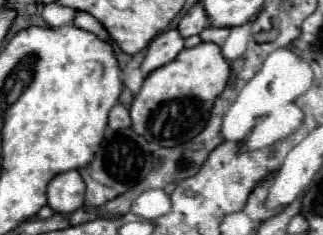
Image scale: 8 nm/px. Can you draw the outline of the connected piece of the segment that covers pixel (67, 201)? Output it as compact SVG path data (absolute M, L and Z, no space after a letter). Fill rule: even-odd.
M78 170L62 172L48 184L48 206L54 212L70 214L84 204L84 182Z

